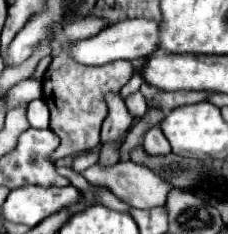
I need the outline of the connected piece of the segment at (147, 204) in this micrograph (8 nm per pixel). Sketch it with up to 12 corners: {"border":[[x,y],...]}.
{"border":[[133,161],[93,165],[83,177],[131,207],[165,205],[171,185]]}

